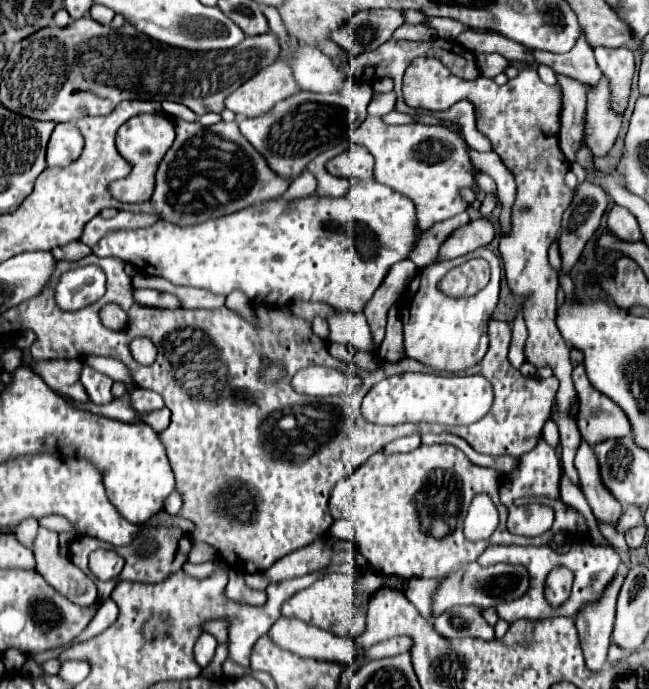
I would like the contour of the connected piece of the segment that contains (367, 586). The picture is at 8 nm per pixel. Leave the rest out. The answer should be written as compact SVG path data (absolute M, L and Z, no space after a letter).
M369 573L369 579L359 579L359 581L343 579L341 575L325 575L313 587L299 591L291 599L287 599L285 605L281 607L281 615L301 619L313 627L319 627L329 633L335 633L335 635L355 641L365 631L365 615L367 613L365 613L363 601L367 597L371 597L373 593L377 593L381 589L381 585L383 585L383 581L375 573Z

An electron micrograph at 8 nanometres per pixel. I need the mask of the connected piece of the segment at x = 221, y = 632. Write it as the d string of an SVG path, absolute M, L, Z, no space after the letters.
M209 621L209 623L205 623L205 631L215 635L217 643L227 641L227 623L225 621Z

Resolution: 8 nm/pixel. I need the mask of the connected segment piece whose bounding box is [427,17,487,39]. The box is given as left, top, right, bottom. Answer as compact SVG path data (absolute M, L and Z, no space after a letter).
M429 17L427 19L427 25L429 27L435 27L437 29L437 35L441 39L455 39L461 31L467 31L467 29L471 29L471 31L487 31L487 29L475 29L475 27L467 27L467 25L459 23L459 21L439 19L439 17Z

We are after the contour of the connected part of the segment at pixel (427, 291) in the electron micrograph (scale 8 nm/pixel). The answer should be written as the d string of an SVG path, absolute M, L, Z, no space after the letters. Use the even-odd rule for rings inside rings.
M485 247L475 249L473 253L467 253L465 257L443 261L427 269L421 269L409 283L409 289L413 291L413 295L407 293L399 301L399 313L401 313L403 327L405 327L407 357L417 359L439 371L461 371L461 369L477 365L489 347L487 325L499 301L499 279L501 279L501 261L493 251ZM475 257L483 257L489 261L489 267L491 267L489 285L469 299L455 299L455 297L443 295L437 289L437 281L455 265L461 265Z

